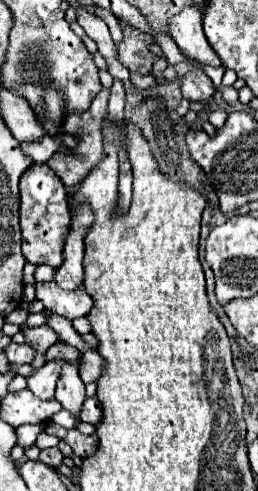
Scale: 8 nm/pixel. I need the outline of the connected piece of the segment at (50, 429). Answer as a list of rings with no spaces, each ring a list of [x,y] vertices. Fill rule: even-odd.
[[[48,423],[44,427],[44,431],[56,435],[62,441],[66,441],[78,457],[90,457],[98,447],[98,437],[96,435],[82,435],[78,429],[64,429],[56,423]]]

